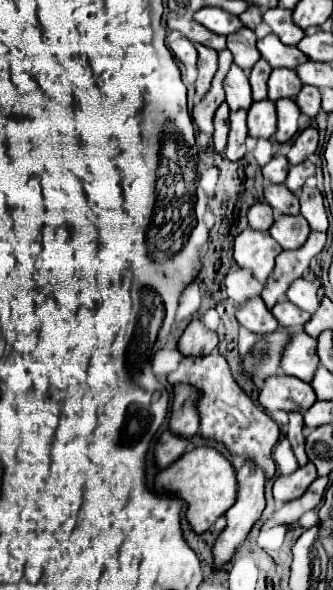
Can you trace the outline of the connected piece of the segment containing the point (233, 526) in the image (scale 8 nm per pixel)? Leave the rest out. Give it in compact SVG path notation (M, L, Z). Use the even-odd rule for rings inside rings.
M246 459L236 477L238 477L238 499L236 499L236 503L226 511L228 525L226 525L226 529L220 533L220 537L218 537L216 543L214 543L214 565L216 565L216 567L222 567L226 561L232 559L232 555L234 555L234 551L236 551L236 545L244 541L244 537L248 535L248 531L252 529L252 525L260 519L260 515L262 515L262 511L264 511L264 505L266 505L266 499L264 499L266 477L264 477L264 471L262 471L256 463L252 463L252 461Z

